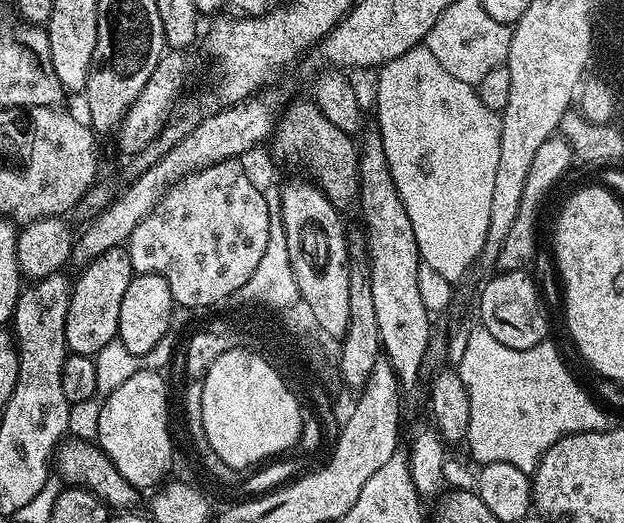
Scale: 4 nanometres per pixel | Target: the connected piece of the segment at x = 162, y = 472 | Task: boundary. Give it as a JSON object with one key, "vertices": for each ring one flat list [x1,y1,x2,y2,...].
{"vertices":[[152,367,139,369,122,387,118,387,109,397,103,398,98,415,98,431,94,438,102,452,118,467,126,483,138,491,152,491,169,476,168,468,172,465,172,433,168,430,168,385,164,377]]}

